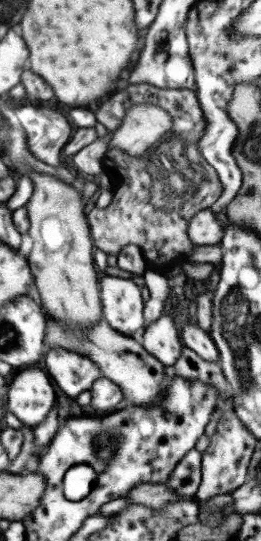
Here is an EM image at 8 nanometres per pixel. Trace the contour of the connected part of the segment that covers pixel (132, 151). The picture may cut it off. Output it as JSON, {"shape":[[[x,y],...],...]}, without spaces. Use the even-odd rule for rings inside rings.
{"shape":[[[137,104],[126,111],[120,127],[110,133],[104,132],[101,124],[96,122],[93,130],[96,138],[108,138],[108,147],[118,148],[126,156],[142,156],[154,142],[170,132],[172,121],[168,113],[153,104]]]}

